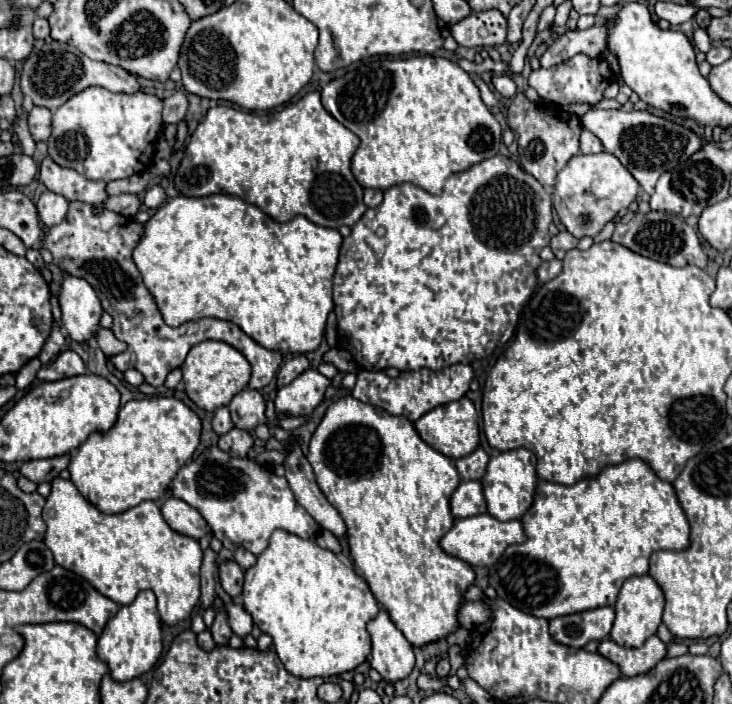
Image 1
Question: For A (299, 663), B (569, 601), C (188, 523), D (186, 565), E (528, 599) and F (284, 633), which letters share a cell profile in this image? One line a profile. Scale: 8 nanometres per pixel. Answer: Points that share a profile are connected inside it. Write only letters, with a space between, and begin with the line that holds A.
A F
B E
C
D

